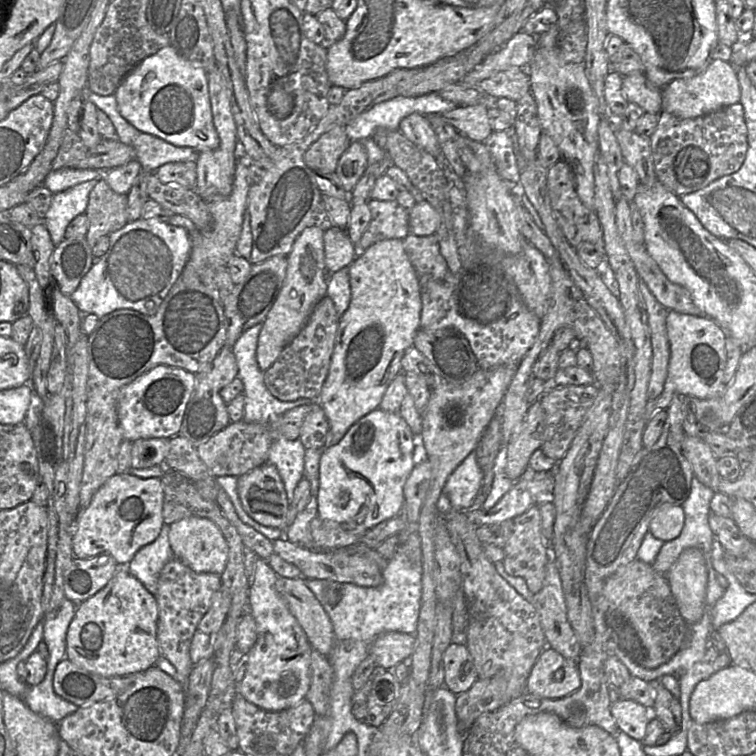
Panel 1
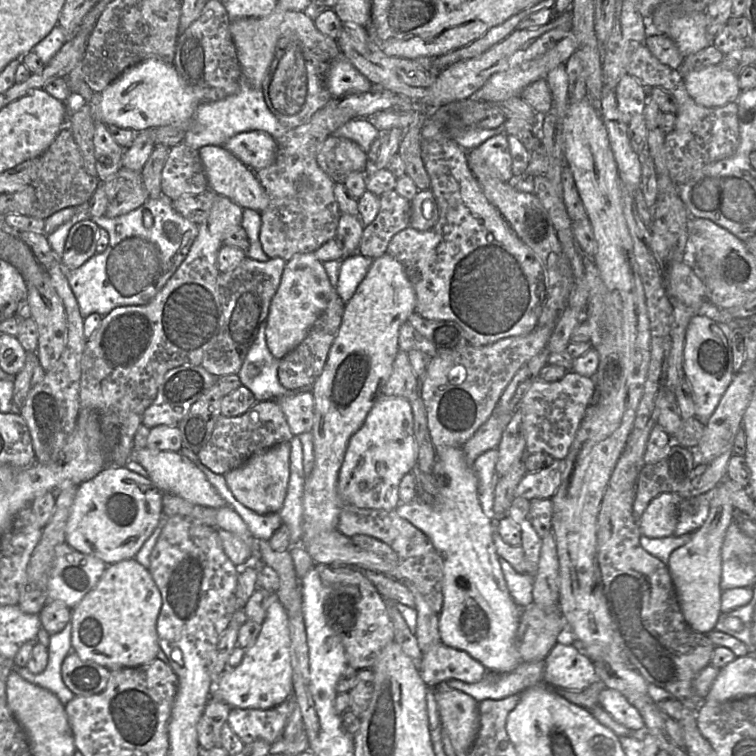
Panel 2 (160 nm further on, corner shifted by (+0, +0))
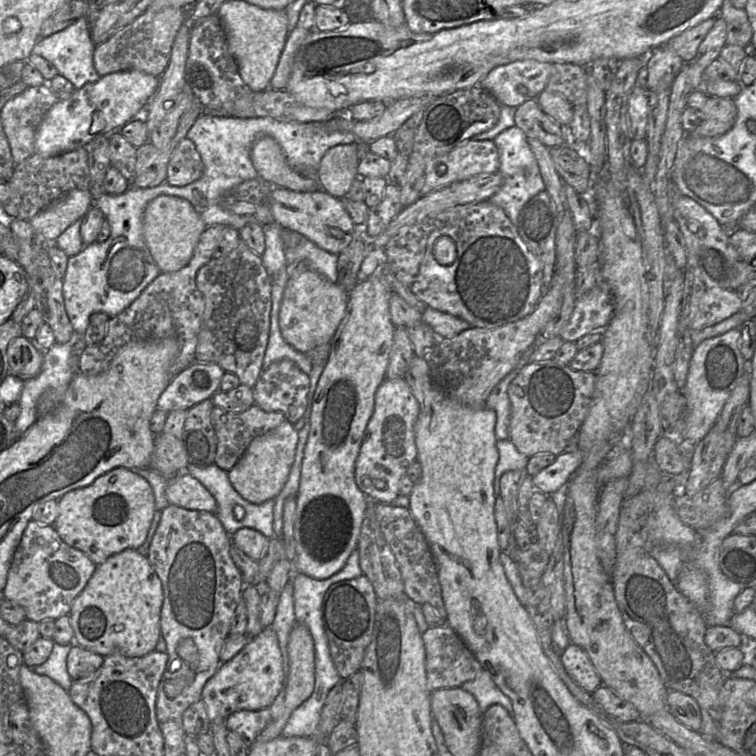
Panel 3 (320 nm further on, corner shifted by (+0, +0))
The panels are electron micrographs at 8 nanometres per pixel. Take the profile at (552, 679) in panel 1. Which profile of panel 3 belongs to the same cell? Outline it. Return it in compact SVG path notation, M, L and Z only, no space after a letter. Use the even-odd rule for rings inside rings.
M570 643L562 651L561 661L572 680L585 691L593 693L602 684L588 654L578 645Z

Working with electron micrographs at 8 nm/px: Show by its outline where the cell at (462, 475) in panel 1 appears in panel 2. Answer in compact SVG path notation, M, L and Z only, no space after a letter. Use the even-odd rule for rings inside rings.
M491 449L478 456L472 463L479 480L480 502L483 509L486 506L492 509L494 489L499 478L495 469L498 456L498 450Z

